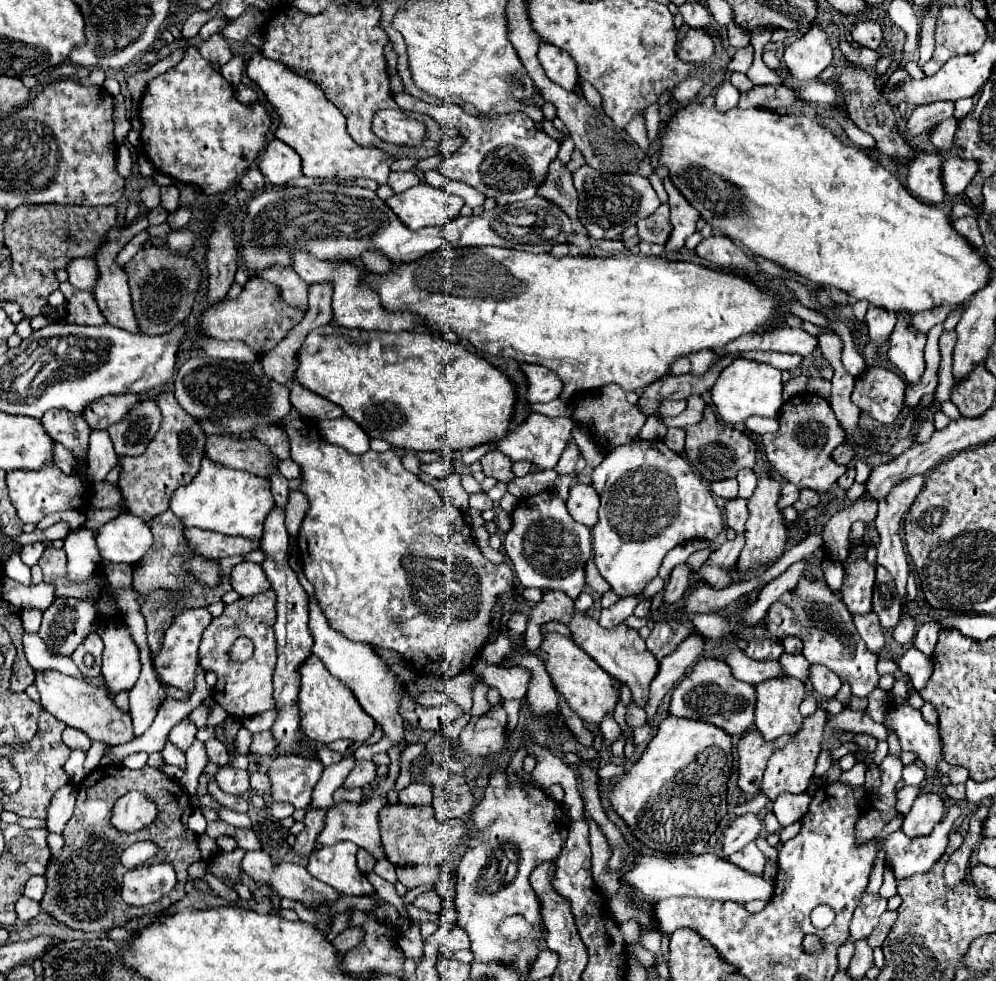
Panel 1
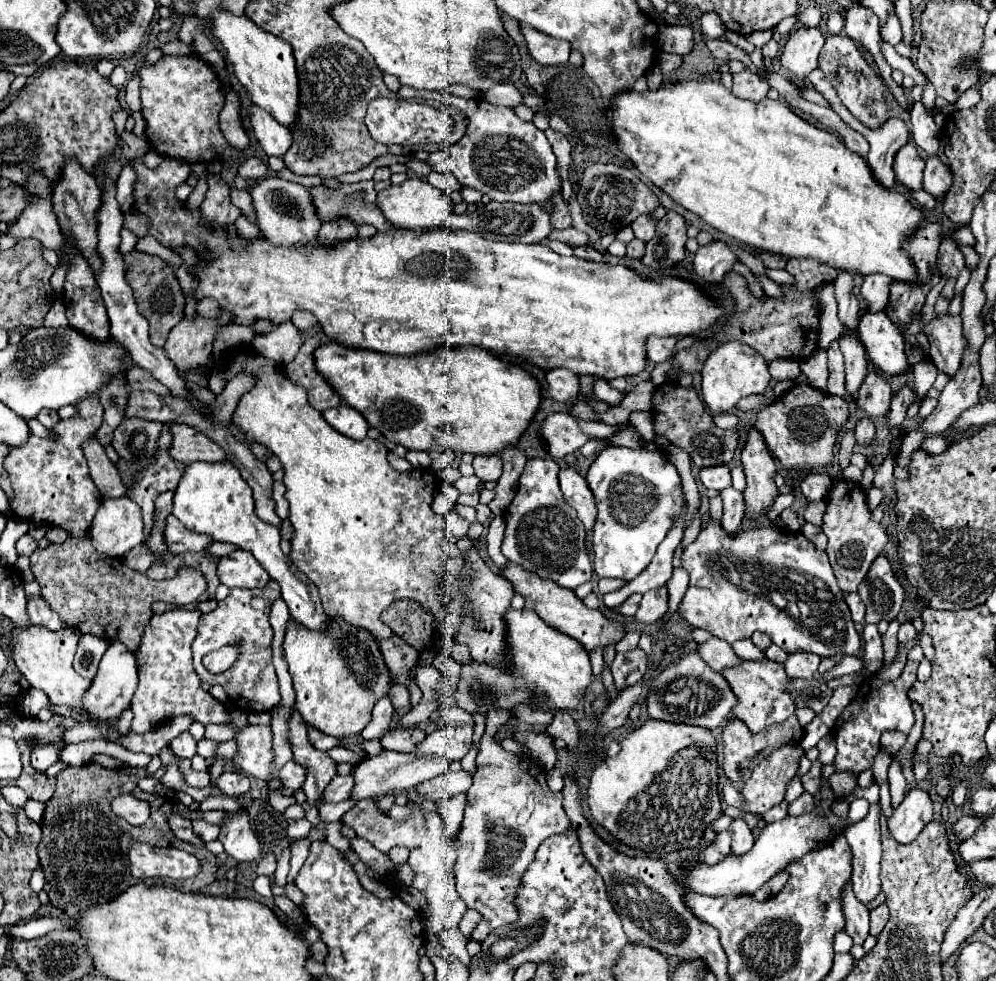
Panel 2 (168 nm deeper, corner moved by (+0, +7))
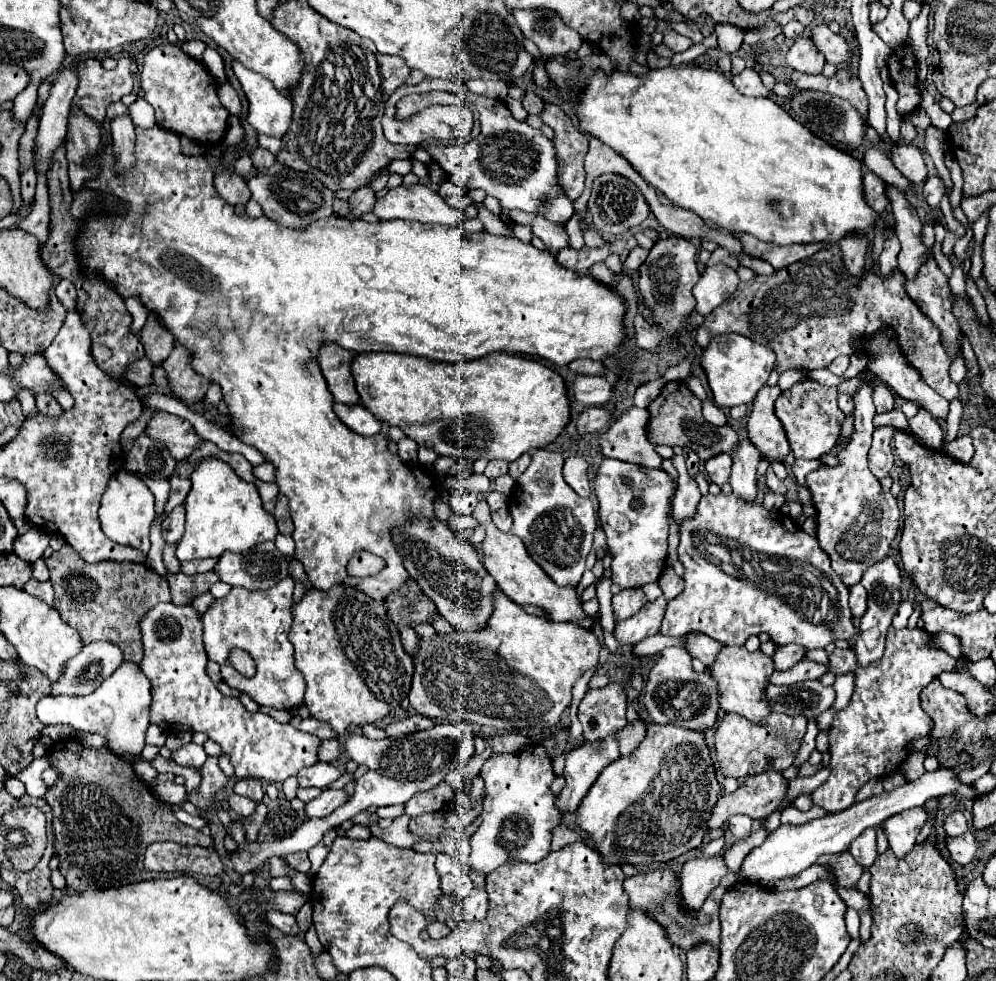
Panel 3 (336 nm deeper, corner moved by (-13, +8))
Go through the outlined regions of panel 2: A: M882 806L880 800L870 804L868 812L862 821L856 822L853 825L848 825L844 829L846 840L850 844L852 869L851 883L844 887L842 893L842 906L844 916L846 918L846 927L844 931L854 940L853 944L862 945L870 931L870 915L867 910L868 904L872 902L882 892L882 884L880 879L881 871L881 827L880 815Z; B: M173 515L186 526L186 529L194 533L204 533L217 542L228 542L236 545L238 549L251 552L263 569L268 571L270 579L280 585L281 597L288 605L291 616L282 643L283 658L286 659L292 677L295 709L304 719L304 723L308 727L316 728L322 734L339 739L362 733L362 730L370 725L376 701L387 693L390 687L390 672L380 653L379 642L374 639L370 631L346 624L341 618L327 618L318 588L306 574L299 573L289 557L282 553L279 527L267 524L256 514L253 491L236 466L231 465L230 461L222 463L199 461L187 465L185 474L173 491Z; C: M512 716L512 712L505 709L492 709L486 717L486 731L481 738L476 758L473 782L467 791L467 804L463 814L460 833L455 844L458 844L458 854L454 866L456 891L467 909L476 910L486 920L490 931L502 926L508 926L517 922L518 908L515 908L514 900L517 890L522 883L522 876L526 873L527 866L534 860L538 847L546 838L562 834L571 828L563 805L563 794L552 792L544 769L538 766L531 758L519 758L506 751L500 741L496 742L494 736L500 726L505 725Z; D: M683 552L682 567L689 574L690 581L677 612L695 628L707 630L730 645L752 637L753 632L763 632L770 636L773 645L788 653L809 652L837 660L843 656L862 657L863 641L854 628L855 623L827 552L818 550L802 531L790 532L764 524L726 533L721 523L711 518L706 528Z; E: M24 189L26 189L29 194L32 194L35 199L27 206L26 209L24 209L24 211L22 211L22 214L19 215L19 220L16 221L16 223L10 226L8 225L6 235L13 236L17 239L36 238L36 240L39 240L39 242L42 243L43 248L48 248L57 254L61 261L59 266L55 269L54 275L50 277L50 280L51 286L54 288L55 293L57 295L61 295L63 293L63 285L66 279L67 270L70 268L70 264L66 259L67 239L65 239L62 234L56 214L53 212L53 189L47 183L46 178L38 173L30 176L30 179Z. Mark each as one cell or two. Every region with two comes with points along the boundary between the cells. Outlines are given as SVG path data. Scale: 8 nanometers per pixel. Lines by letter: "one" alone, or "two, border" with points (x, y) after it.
A: two, border (850, 883), (853, 894), (866, 906)
B: two, border (291, 619), (293, 618), (301, 625), (317, 631), (327, 627), (328, 619)
C: one
D: one
E: one

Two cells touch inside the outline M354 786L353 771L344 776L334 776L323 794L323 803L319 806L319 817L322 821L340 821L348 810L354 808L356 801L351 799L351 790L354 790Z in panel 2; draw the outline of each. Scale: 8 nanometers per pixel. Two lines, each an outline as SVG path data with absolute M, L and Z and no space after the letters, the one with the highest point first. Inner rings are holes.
M353 771L344 776L338 774L334 776L332 782L326 788L325 794L323 794L323 801L335 803L351 797L351 790L354 790L354 786Z
M351 797L345 798L340 802L326 802L323 801L319 806L319 817L322 821L336 822L340 821L342 816L354 808L356 801L353 801Z

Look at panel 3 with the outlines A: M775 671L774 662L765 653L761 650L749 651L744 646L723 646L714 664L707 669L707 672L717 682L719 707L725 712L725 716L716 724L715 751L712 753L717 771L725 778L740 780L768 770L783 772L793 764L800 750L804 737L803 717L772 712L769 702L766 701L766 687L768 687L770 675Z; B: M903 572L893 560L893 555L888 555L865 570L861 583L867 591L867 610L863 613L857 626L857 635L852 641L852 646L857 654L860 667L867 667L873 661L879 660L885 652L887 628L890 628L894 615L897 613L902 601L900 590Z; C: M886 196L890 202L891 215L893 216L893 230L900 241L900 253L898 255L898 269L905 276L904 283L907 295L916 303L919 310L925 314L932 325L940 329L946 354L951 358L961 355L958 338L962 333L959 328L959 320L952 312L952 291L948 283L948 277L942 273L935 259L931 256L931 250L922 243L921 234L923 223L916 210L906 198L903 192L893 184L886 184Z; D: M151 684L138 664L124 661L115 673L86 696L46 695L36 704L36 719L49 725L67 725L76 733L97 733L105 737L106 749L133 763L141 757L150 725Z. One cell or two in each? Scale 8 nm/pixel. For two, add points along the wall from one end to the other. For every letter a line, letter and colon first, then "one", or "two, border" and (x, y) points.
A: two, border (771, 711), (763, 719), (757, 721), (749, 720), (735, 712), (727, 712), (725, 714)
B: one
C: two, border (930, 255), (918, 267), (916, 274), (912, 278), (906, 279)
D: one

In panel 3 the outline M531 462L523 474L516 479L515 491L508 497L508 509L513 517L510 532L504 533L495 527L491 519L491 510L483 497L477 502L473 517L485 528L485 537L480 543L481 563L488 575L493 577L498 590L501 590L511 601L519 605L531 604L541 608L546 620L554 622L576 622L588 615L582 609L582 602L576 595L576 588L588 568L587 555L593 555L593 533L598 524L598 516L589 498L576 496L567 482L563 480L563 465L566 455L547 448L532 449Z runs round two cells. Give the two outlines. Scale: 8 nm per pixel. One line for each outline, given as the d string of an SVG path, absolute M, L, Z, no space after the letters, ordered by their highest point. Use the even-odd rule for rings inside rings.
M547 448L532 449L531 462L523 474L516 479L515 491L508 497L508 509L513 517L513 524L510 529L511 534L520 537L523 545L527 549L529 556L543 571L551 577L556 585L565 587L576 587L582 579L583 573L588 568L587 555L593 555L593 533L598 524L598 516L589 498L576 496L575 492L567 482L563 480L563 465L566 455Z
M483 497L477 502L473 517L481 527L485 528L485 537L480 543L481 563L488 575L493 577L498 590L501 590L511 601L519 605L531 604L541 608L546 620L554 622L576 622L588 615L582 609L582 602L576 595L576 587L559 586L531 559L523 541L511 532L500 531L492 523L491 510Z

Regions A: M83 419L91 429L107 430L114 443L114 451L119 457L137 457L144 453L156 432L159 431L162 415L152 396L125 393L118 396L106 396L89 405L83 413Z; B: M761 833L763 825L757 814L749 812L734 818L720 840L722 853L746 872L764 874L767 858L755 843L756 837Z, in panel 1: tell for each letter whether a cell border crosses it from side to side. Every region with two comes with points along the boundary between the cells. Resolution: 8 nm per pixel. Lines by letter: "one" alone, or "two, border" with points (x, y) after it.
A: two, border (144, 396), (139, 403), (107, 430)
B: two, border (754, 841), (747, 842), (727, 857)

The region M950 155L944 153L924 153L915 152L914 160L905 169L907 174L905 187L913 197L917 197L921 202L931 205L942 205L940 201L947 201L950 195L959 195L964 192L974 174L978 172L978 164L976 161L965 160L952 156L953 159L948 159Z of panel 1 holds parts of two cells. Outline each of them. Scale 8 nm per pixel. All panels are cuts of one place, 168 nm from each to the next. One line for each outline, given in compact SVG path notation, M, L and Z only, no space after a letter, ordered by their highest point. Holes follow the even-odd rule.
M915 152L914 160L910 162L910 165L905 169L907 174L906 181L907 184L905 187L908 192L913 197L917 197L921 202L925 202L931 205L942 205L940 201L947 201L947 198L944 193L942 185L942 160L944 158L944 153L924 153L924 152Z
M944 155L942 160L942 185L945 196L959 195L964 192L974 174L978 172L978 164L976 161L965 160L950 155Z

